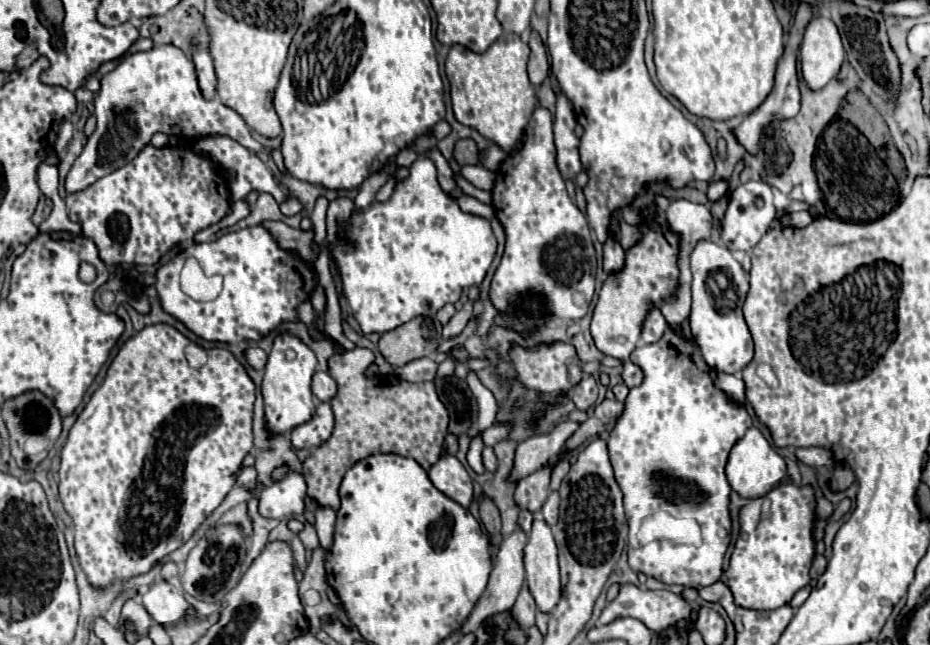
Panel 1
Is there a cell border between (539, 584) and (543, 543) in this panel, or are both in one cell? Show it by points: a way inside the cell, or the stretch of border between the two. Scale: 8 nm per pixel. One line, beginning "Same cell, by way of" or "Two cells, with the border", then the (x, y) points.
Same cell, by way of (543, 564)

